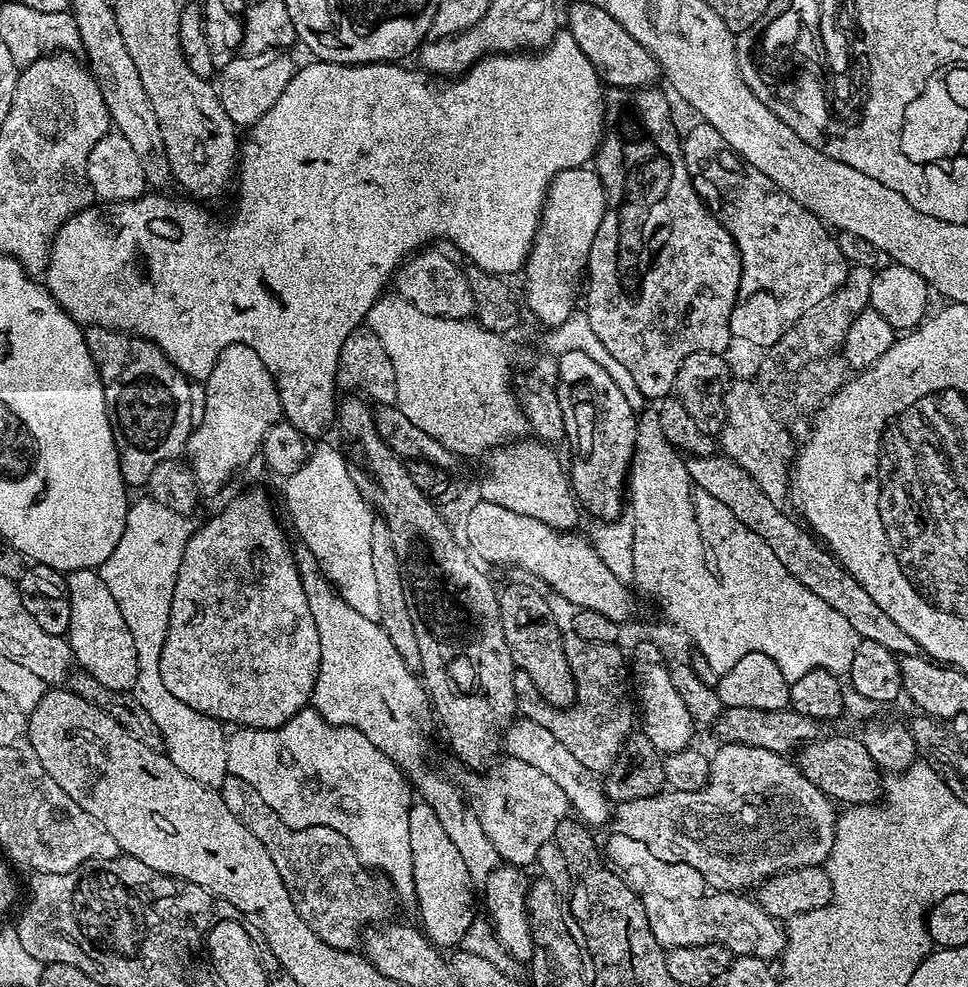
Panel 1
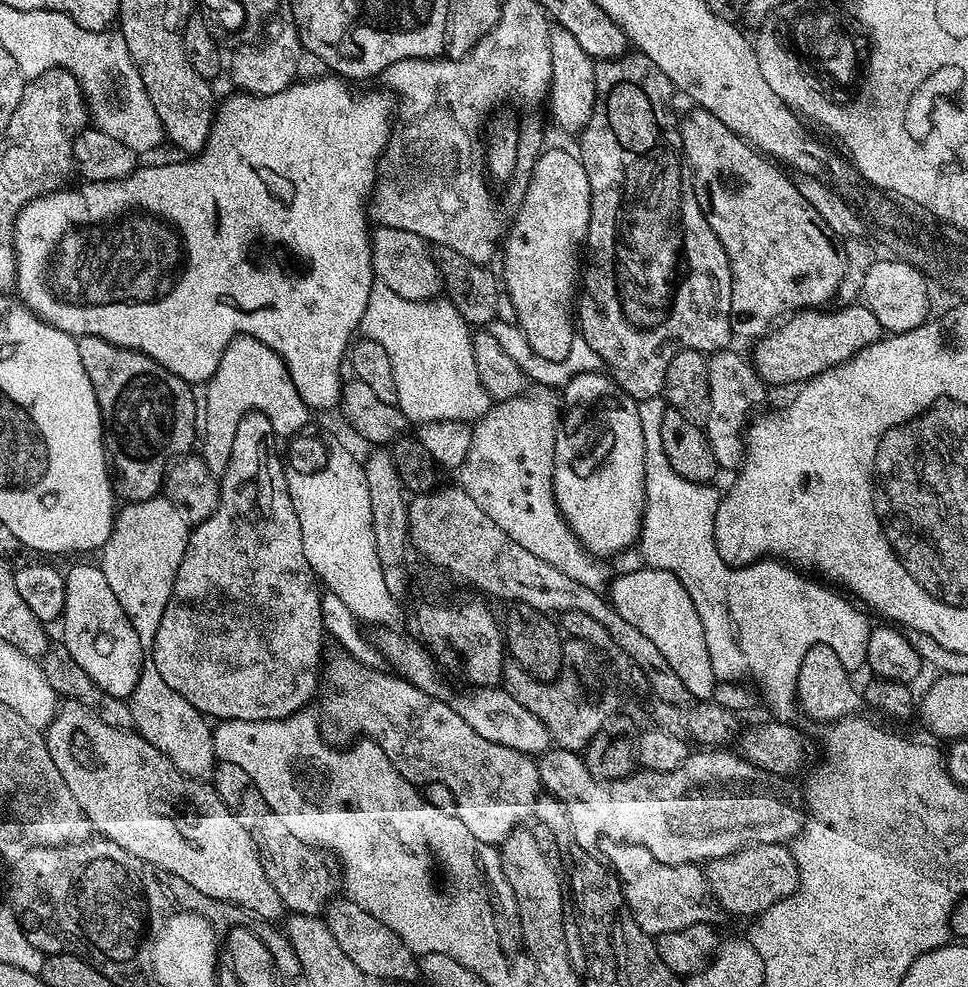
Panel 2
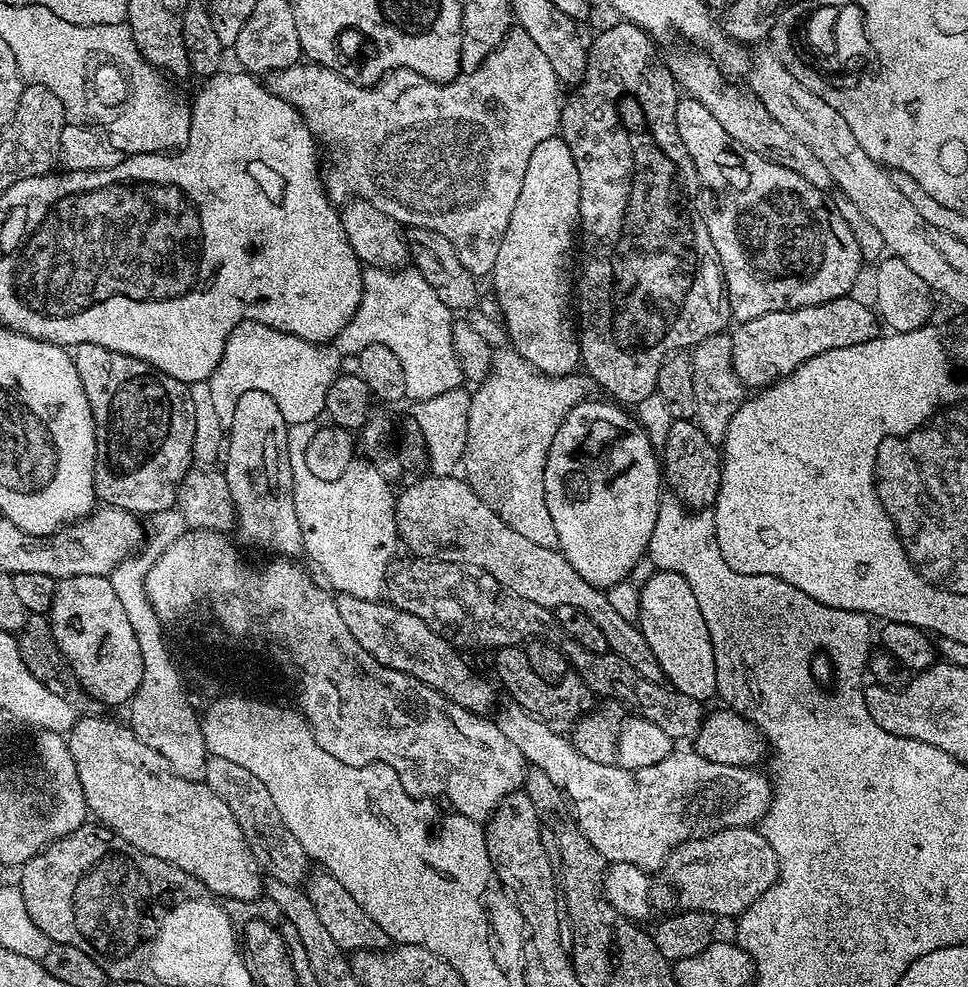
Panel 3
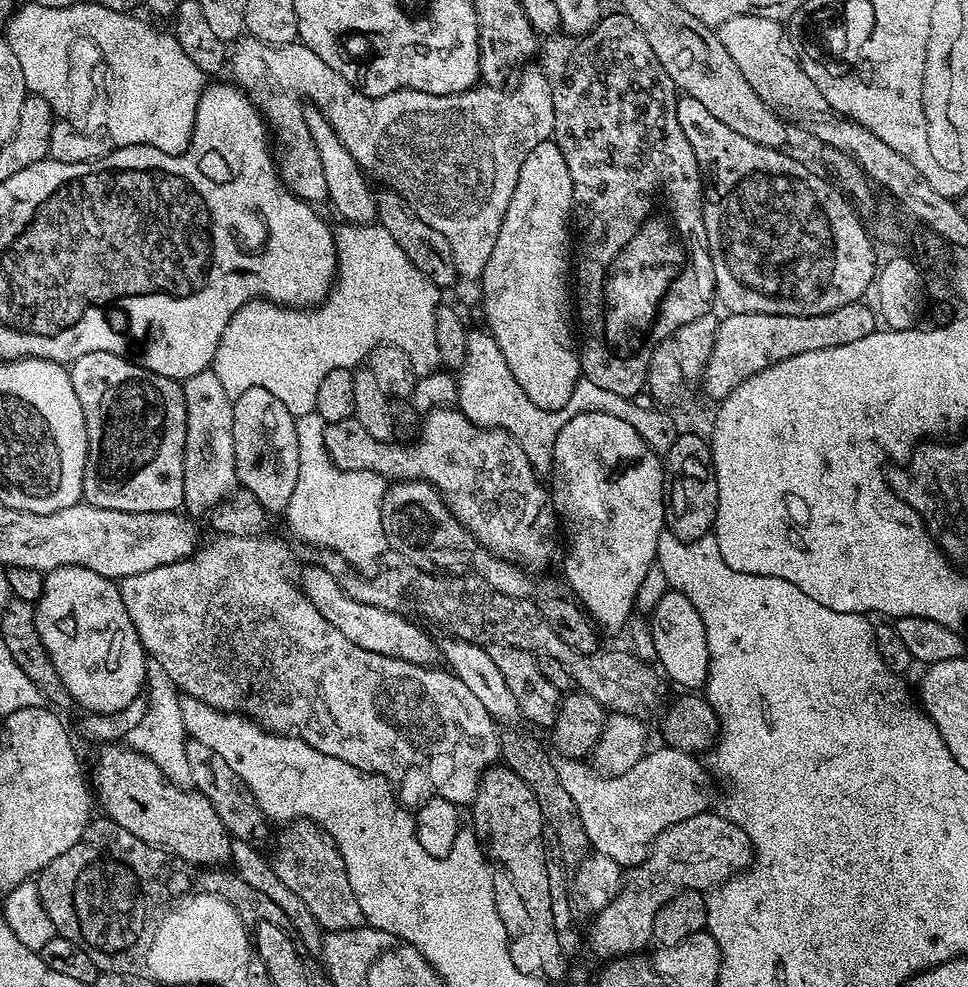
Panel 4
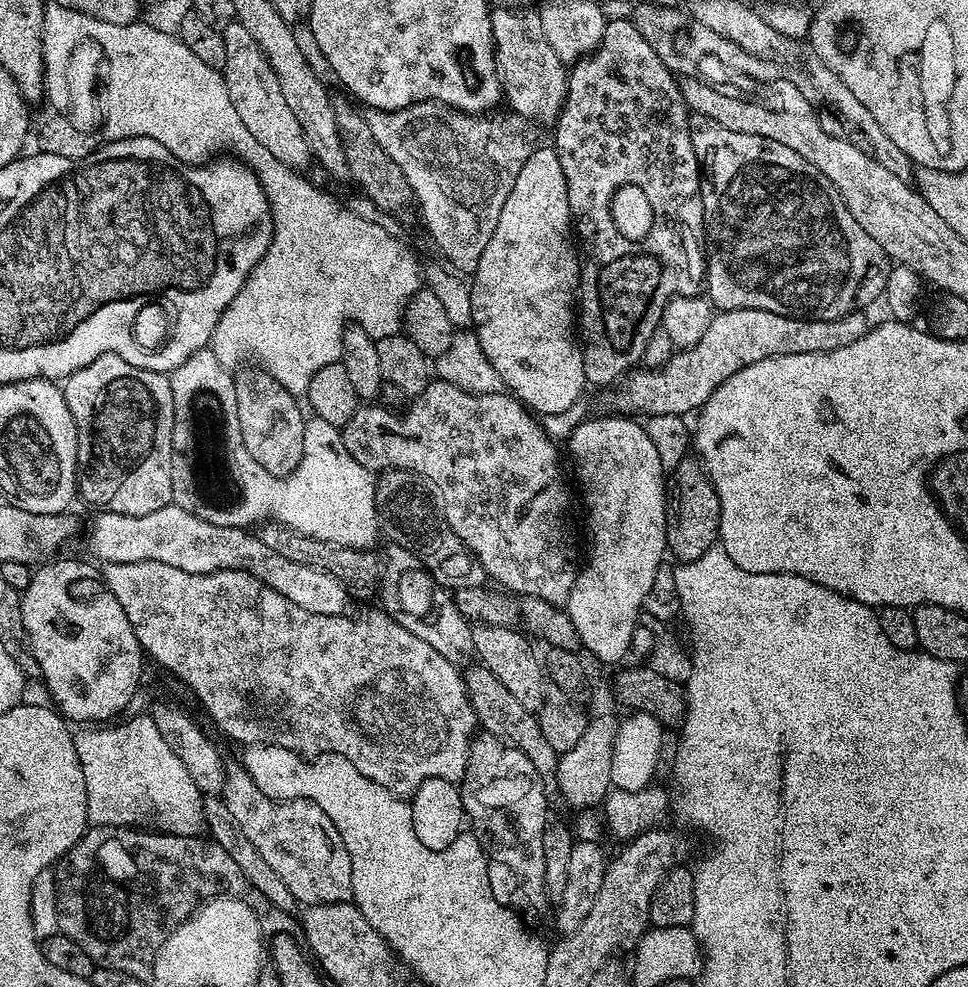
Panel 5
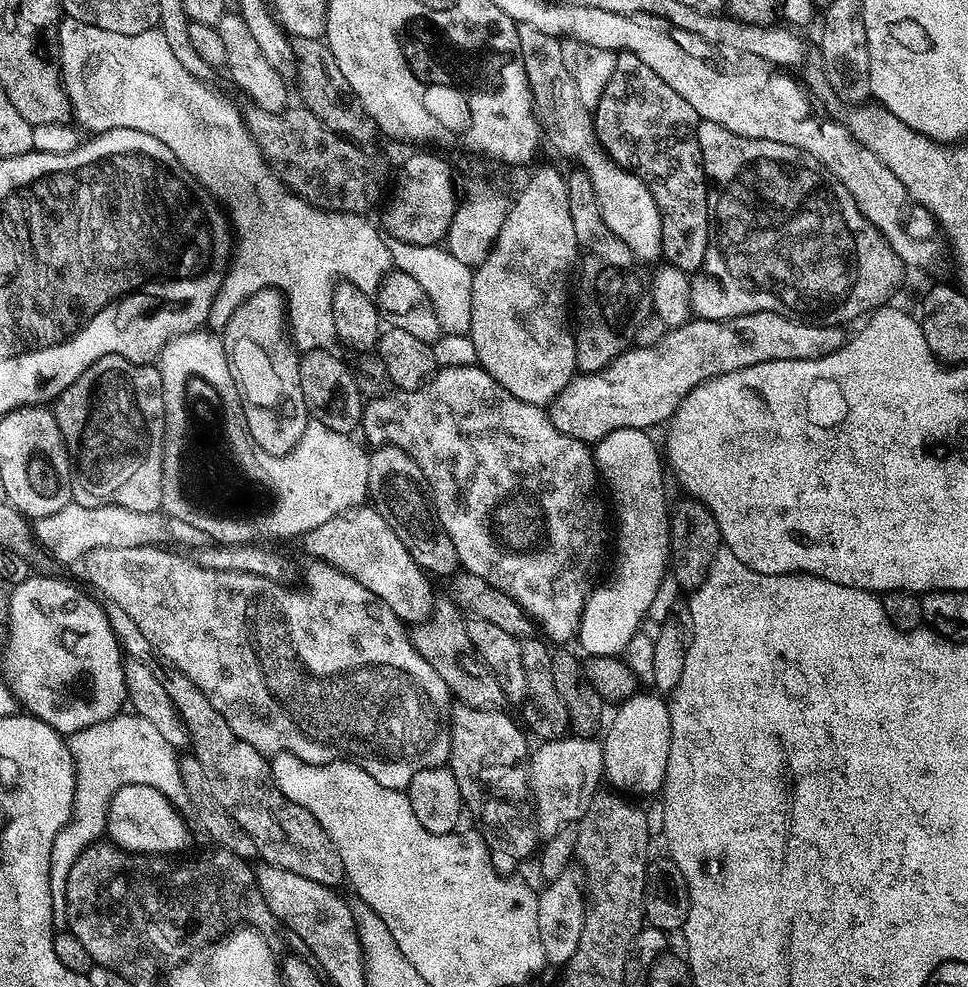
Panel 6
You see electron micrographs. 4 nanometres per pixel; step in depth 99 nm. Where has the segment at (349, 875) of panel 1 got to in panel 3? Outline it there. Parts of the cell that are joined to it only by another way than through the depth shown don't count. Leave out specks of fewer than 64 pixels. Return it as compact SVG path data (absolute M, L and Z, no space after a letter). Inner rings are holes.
M209 755L206 762L203 783L208 784L210 790L214 790L214 794L218 794L218 798L222 798L222 802L226 802L226 806L230 806L230 814L238 822L261 869L269 877L277 879L278 882L303 885L310 872L308 855L306 850L302 850L302 842L298 842L295 831L288 828L286 822L282 822L282 814L278 814L278 806L274 806L274 798L270 798L270 790L266 790L266 786L262 786L262 782L258 782L258 778L254 778L254 774L250 774L250 770L237 766L227 758L218 758L214 755Z

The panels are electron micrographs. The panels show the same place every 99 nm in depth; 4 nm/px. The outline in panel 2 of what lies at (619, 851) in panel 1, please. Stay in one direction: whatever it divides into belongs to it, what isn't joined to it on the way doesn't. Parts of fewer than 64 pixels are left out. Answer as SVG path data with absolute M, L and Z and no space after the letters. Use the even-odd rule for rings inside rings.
M620 856L615 867L624 886L624 901L645 934L655 938L686 926L717 923L716 919L722 916L722 909L716 903L712 889L708 886L705 869L699 863L663 864L640 856Z

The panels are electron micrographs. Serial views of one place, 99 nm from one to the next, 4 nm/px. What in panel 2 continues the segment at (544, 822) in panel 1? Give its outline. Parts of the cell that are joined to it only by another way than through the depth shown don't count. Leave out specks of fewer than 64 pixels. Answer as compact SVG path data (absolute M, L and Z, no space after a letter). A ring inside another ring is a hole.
M340 654L329 668L327 665L326 680L332 683L333 688L328 696L328 712L346 731L357 732L357 737L373 740L375 744L382 746L390 762L410 783L417 786L445 784L456 799L454 815L462 818L462 822L470 829L470 834L478 838L478 842L499 846L517 828L533 819L536 799L542 795L540 765L533 757L510 746L498 746L498 742L481 738L474 726L466 726L463 718L446 700L439 700L418 690L418 686L402 676L391 671L368 672L372 671L347 654Z

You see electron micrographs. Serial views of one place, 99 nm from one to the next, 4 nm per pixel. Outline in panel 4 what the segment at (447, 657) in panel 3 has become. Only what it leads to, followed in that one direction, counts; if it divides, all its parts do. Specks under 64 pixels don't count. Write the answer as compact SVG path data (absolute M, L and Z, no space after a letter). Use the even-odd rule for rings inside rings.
M304 566L298 575L298 583L310 602L314 602L318 614L322 614L322 618L326 618L334 630L346 634L354 646L362 646L364 650L386 654L390 658L402 658L415 664L436 666L441 663L439 643L435 639L432 641L431 634L423 632L416 625L419 623L415 619L398 612L382 610L378 606L366 606L366 602L354 602L354 598L350 598L350 594L338 586L336 579L325 568Z

